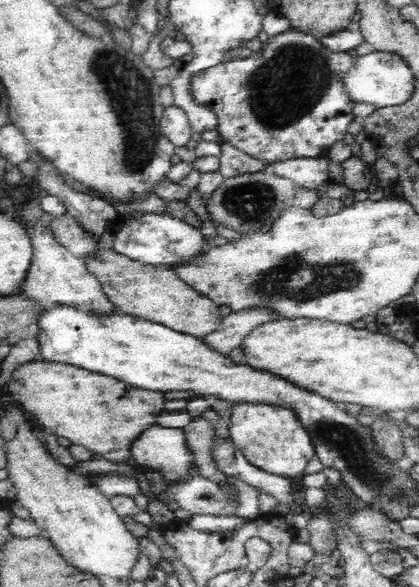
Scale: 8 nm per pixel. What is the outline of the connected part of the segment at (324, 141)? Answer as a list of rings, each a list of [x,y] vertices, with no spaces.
[[[288,29],[284,33],[275,35],[269,38],[267,42],[261,47],[256,54],[246,58],[237,58],[225,65],[217,65],[217,67],[211,67],[207,71],[199,73],[193,77],[193,92],[195,92],[195,98],[201,104],[207,104],[213,106],[213,110],[217,112],[217,131],[221,142],[230,143],[233,147],[240,149],[241,151],[249,154],[252,158],[263,161],[266,164],[273,165],[275,162],[285,161],[287,159],[301,158],[301,157],[316,157],[320,158],[325,154],[337,141],[341,141],[346,134],[348,125],[353,121],[354,113],[352,112],[353,100],[347,95],[344,85],[342,84],[341,76],[347,73],[347,70],[354,63],[354,54],[352,52],[345,53],[333,53],[328,49],[322,47],[318,38],[314,35],[299,32],[293,29]]]

